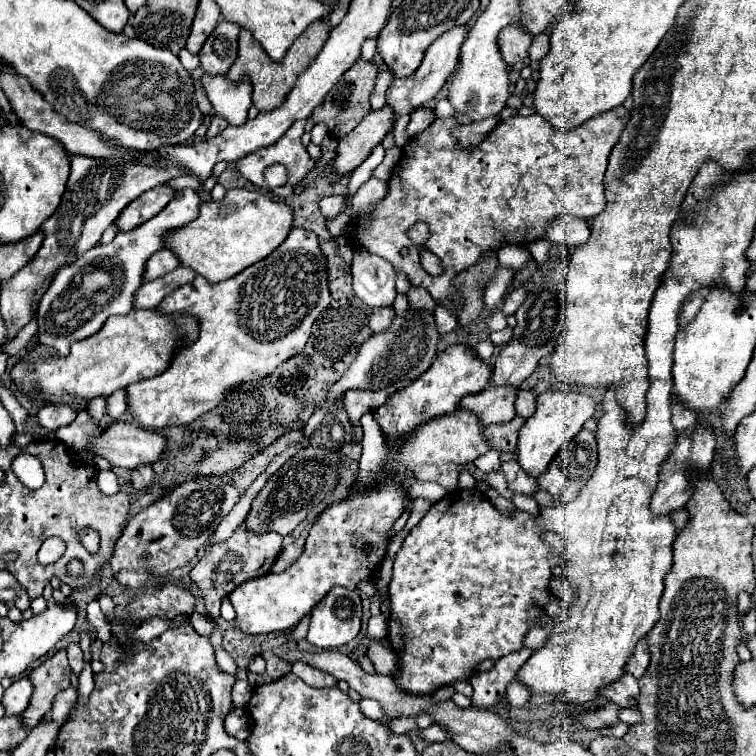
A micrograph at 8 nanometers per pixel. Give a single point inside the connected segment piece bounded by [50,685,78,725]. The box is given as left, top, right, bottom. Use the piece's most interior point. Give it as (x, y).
(63, 704)

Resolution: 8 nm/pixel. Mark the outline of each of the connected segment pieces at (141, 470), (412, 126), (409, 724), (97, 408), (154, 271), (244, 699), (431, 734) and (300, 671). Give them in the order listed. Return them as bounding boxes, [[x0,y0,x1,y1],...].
[[130,465,154,491],[406,107,436,137],[389,716,418,734],[88,397,108,423],[144,247,180,281],[231,680,252,708],[420,725,448,741],[292,661,338,687]]

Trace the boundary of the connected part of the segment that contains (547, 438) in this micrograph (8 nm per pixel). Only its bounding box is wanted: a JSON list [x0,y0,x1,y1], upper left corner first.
[518,391,596,479]

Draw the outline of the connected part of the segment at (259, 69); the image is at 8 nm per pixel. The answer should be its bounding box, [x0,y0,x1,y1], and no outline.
[228,19,330,113]

